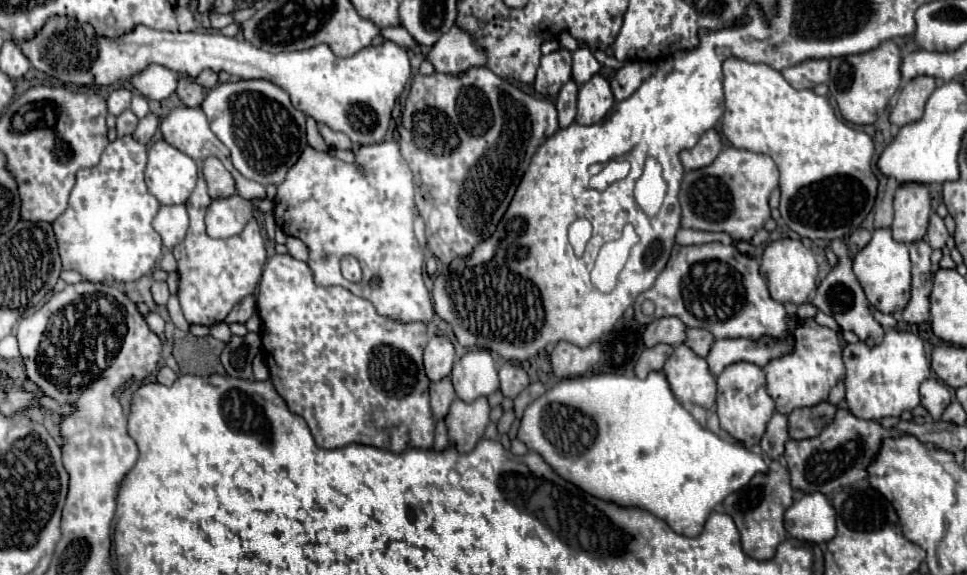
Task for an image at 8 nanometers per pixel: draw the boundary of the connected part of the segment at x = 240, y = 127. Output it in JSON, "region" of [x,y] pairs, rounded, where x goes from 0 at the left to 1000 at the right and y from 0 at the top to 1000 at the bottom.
{"region":[[[278,139],[233,143],[214,163],[208,191],[212,195],[222,237],[237,257],[241,289],[257,313],[272,323],[293,317],[297,296],[307,282],[317,254],[315,198],[307,191],[299,163]]]}

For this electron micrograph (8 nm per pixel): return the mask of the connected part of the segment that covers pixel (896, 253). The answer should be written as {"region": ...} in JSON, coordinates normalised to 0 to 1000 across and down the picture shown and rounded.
{"region":[[[905,400],[901,421],[886,438],[882,449],[882,470],[892,497],[892,508],[901,532],[905,532],[913,546],[923,546],[936,536],[940,522],[940,494],[942,494],[942,456],[938,424],[926,421],[921,414],[921,400]]]}

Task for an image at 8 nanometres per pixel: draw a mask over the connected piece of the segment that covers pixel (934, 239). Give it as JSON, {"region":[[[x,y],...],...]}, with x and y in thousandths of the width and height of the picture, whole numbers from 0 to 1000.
{"region":[[[965,369],[963,379],[961,379],[961,397],[959,397],[957,417],[961,421],[963,431],[975,431],[977,421],[979,421],[979,414],[981,414],[981,403],[979,403],[979,397],[977,397],[975,379]]]}

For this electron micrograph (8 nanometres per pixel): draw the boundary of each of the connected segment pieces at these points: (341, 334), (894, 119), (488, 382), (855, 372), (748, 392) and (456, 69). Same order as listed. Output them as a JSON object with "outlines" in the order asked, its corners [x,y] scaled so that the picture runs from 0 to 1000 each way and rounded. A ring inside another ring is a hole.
{"outlines":[[[[284,442],[270,480],[270,490],[266,497],[266,546],[272,560],[272,602],[274,602],[274,619],[276,619],[276,637],[278,637],[278,661],[282,668],[282,675],[286,678],[286,685],[297,699],[297,710],[307,720],[313,723],[324,762],[326,772],[330,779],[355,779],[359,772],[377,772],[377,776],[388,776],[394,783],[404,783],[408,790],[419,786],[421,779],[433,779],[433,783],[444,783],[448,776],[448,762],[450,762],[450,730],[446,723],[446,710],[444,710],[444,657],[437,647],[437,595],[442,595],[442,570],[433,560],[427,563],[413,563],[408,557],[396,553],[388,543],[388,536],[384,532],[384,525],[363,511],[361,504],[353,501],[353,497],[326,497],[324,483],[322,483],[322,470],[315,456],[309,456],[305,449],[301,449],[299,442]]],[[[950,132],[950,136],[940,139],[938,146],[934,146],[928,181],[919,198],[921,216],[936,219],[936,216],[948,212],[954,202],[957,177],[965,163],[967,153],[969,153],[969,146],[967,146],[967,136],[963,136],[963,132]]],[[[483,612],[466,647],[466,664],[479,699],[489,699],[495,689],[506,689],[516,675],[514,640],[506,612]]],[[[917,574],[909,602],[899,605],[892,595],[872,605],[874,633],[874,696],[886,727],[911,730],[915,723],[930,727],[950,706],[950,671],[963,654],[963,633],[950,584],[934,574]]],[[[760,630],[741,654],[741,723],[746,748],[750,748],[758,765],[772,779],[783,776],[799,717],[801,703],[791,678],[791,650],[785,637],[775,630]]],[[[468,45],[452,70],[440,104],[448,111],[450,125],[475,132],[489,115],[499,115],[502,94],[491,83],[489,66],[485,59],[479,59],[479,52]]]]}

